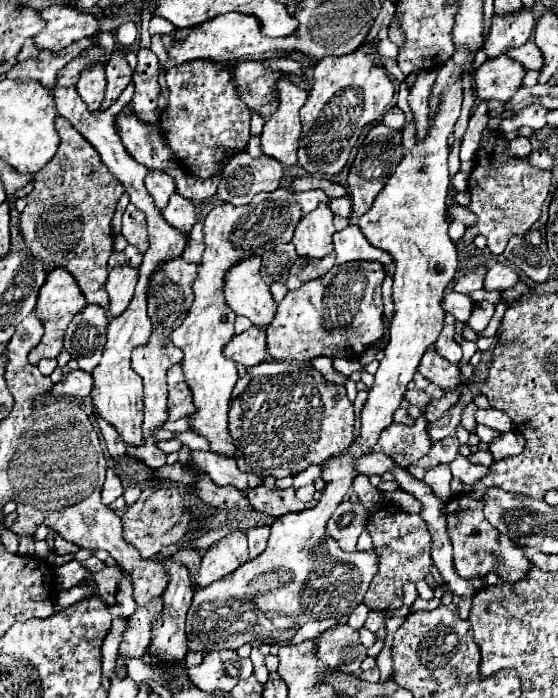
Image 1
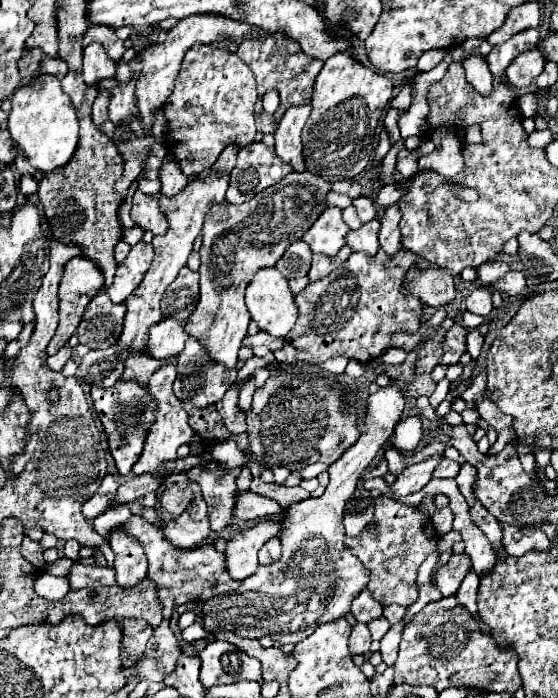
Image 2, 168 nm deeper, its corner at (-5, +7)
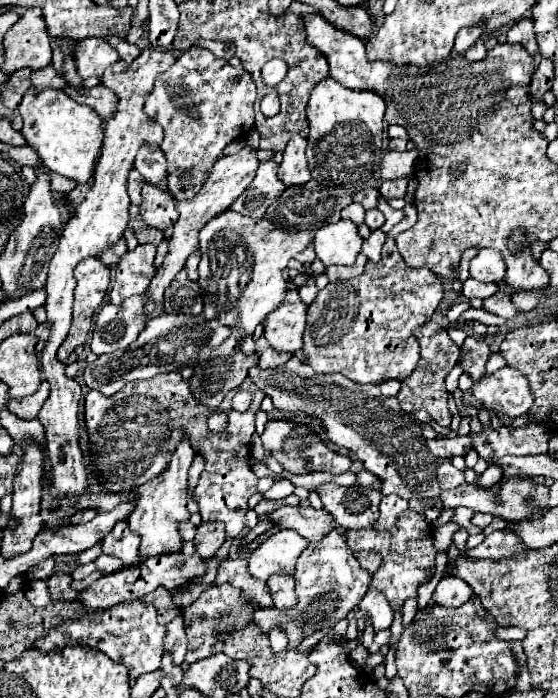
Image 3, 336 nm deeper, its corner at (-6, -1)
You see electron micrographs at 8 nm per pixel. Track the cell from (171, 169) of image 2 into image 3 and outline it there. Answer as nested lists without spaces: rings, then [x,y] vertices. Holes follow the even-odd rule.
[[[142,144],[134,158],[134,168],[144,176],[144,180],[166,186],[166,158],[160,148],[150,148],[148,144]]]

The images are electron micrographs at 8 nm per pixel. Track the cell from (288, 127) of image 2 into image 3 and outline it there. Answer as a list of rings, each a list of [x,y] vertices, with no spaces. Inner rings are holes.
[[[296,136],[292,138],[292,142],[288,142],[284,150],[284,160],[280,162],[280,168],[278,168],[278,180],[282,180],[286,188],[302,186],[312,180],[306,164],[306,154],[304,154],[306,146],[308,146],[306,138]]]

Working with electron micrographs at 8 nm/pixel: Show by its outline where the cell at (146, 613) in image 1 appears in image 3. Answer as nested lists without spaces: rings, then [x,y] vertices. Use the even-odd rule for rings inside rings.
[[[176,616],[166,628],[168,628],[168,634],[164,638],[164,648],[166,652],[172,654],[176,664],[182,664],[186,654],[186,632],[184,632],[182,616]]]

